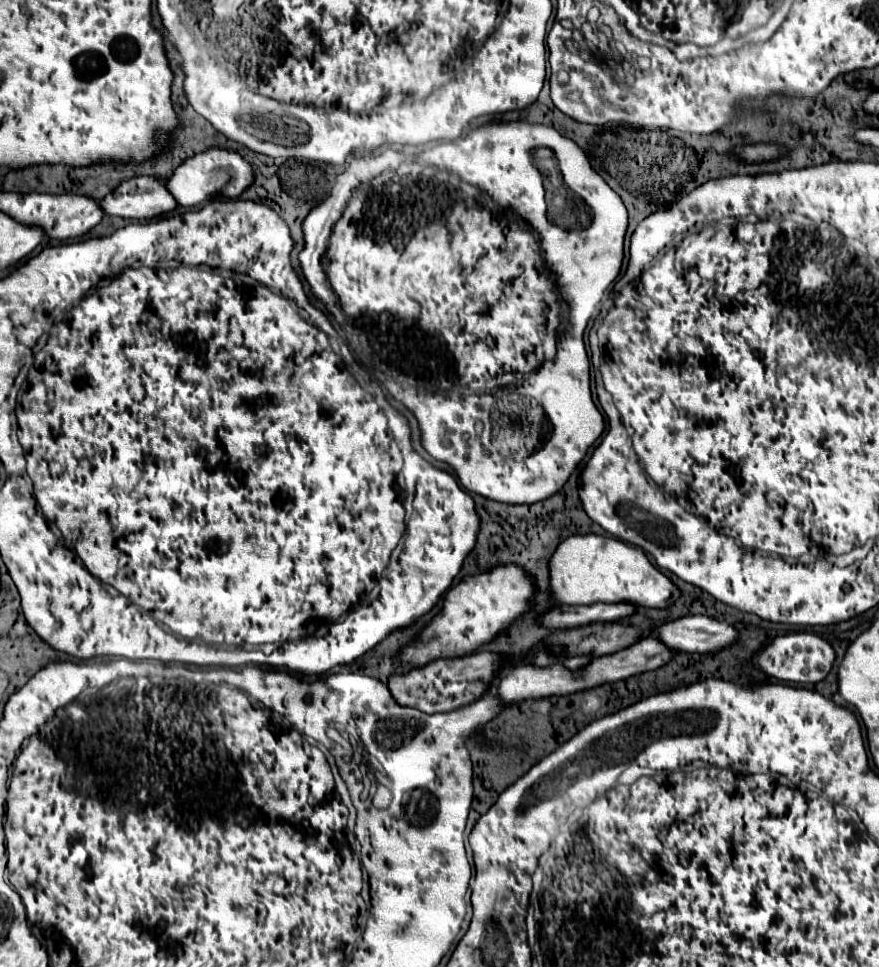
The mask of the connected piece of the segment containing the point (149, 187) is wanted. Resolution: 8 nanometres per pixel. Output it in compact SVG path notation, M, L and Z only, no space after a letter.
M134 177L122 181L100 203L106 215L124 219L150 219L178 207L174 195L166 187L166 179L160 177Z

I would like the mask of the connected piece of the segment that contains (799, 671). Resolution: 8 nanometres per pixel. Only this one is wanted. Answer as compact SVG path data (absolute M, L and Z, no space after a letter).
M810 632L790 633L786 637L776 637L762 653L754 657L754 665L762 667L768 675L790 681L790 683L818 683L822 681L836 661L834 647L821 636Z

